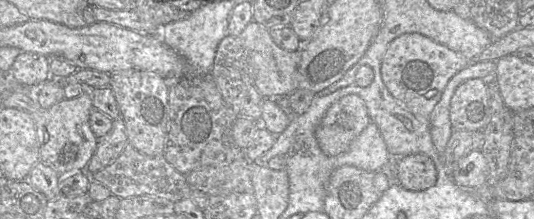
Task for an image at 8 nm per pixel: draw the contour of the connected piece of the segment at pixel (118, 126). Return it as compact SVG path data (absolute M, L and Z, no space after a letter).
M123 118L114 119L111 130L98 138L96 150L86 167L86 172L93 174L113 163L127 144L128 137Z

